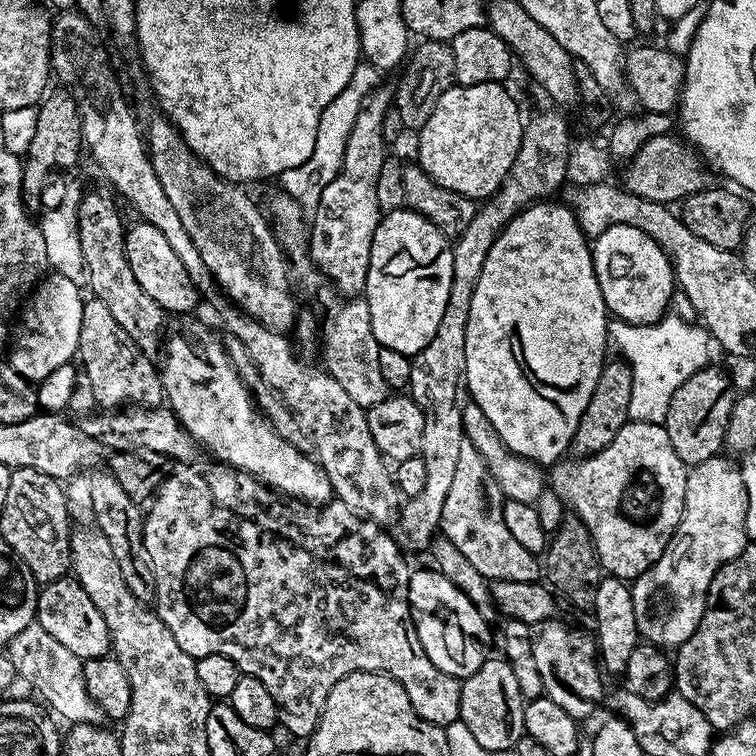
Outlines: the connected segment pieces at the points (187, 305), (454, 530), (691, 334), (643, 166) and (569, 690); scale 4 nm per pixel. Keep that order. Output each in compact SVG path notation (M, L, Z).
M143 222L129 227L124 233L124 245L126 246L126 262L130 262L130 270L134 270L134 278L138 278L138 286L158 302L158 306L165 313L188 312L198 301L196 287L190 282L190 274L186 274L186 266L174 254L170 242L160 231L154 230L154 226Z
M465 439L458 450L458 467L446 503L442 506L440 532L454 542L458 550L462 550L465 558L489 582L537 583L542 576L541 561L537 553L525 550L510 534L506 521L502 519L504 502L502 490L498 482L494 482L494 474L490 474L486 462L482 462L482 454L478 454L478 450L474 450L474 446Z
M665 314L654 324L625 324L613 319L608 326L608 339L633 372L629 417L633 420L663 424L670 396L700 368L709 363L707 328L675 314Z
M672 134L651 136L625 164L628 165L624 168L623 188L642 198L650 198L650 202L672 206L685 197L707 189L710 184L704 173L706 165L703 159L683 139Z
M560 618L545 620L535 625L531 633L535 665L542 678L543 695L550 697L566 714L570 714L578 722L596 708L596 703L604 696L604 680L601 665L598 663L597 642L583 636L576 628L563 624Z

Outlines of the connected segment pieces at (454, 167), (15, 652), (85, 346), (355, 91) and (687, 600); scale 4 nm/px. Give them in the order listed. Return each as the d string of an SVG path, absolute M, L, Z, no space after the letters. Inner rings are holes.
M478 82L477 84L456 84L447 88L434 106L434 114L426 121L426 126L418 129L420 141L416 144L418 167L438 186L454 190L472 200L483 202L497 192L518 158L518 146L522 142L525 121L520 120L520 108L516 100L504 89L500 82Z
M33 622L26 626L22 634L18 634L7 644L6 655L14 666L17 677L21 681L24 679L37 692L35 695L61 721L68 720L69 725L105 723L104 711L98 706L98 702L94 702L94 698L90 698L90 690L86 690L84 661L70 654L70 650L66 650L66 646L62 646L62 642L57 642L48 631L42 630L40 624Z
M95 298L85 299L82 306L82 330L78 334L76 351L79 367L86 378L90 378L94 398L101 409L120 410L125 406L159 408L165 403L164 384L160 381L153 357L147 356L136 345L134 338L130 338L130 334L118 326L106 302Z
M362 62L354 70L346 90L322 110L320 121L318 122L318 138L314 142L314 154L302 162L294 170L290 170L282 180L284 183L283 191L287 195L295 198L300 202L315 201L322 194L322 190L338 174L342 166L342 154L346 150L346 138L350 138L350 129L354 126L354 118L358 118L358 110L362 110L362 102L366 99L375 88L381 83L381 73L374 65Z
M719 454L707 458L706 462L688 468L688 481L686 482L686 498L682 518L676 527L676 533L670 538L662 558L650 566L637 580L631 581L634 615L639 635L647 643L655 644L657 648L675 650L694 634L698 622L704 613L708 601L710 582L714 582L714 574L718 574L720 567L742 554L748 543L748 531L744 529L748 499L746 486L742 482L737 461L727 455Z

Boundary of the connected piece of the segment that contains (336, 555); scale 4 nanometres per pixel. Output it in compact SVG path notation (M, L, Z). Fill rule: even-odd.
M184 462L179 466L173 467L172 473L169 474L160 485L154 499L151 501L152 509L147 509L144 517L144 545L146 546L146 554L150 558L150 566L154 570L154 582L156 583L156 599L154 601L154 611L156 615L162 618L162 622L166 622L166 626L170 626L170 634L174 634L174 639L178 641L178 646L182 646L182 650L186 650L186 654L190 654L194 658L205 656L206 654L222 654L226 658L230 658L235 662L245 676L253 676L258 678L258 682L262 682L262 686L266 686L266 690L270 690L270 698L274 698L274 706L278 706L278 714L280 715L278 724L282 729L285 728L292 736L311 737L313 730L320 725L320 715L326 706L326 698L330 694L330 690L334 690L334 686L342 678L346 678L355 672L381 672L390 678L397 680L402 686L402 690L406 690L406 698L410 698L410 706L414 706L414 710L426 722L436 724L442 729L447 729L449 724L459 720L460 703L462 702L462 690L460 689L461 681L455 676L446 674L442 670L438 670L438 666L434 666L434 662L430 662L430 658L426 658L426 650L422 650L422 642L418 642L418 634L416 627L412 621L412 607L408 601L408 578L410 575L410 567L404 561L404 556L400 553L401 545L392 541L391 531L385 530L381 525L376 524L373 520L368 520L365 516L359 516L354 510L350 510L343 502L335 498L328 501L323 506L307 504L305 500L294 500L285 498L275 488L269 488L267 484L263 484L261 480L251 476L249 472L243 472L241 468L232 468L229 464L219 462L211 462L212 464L192 464L196 462Z

